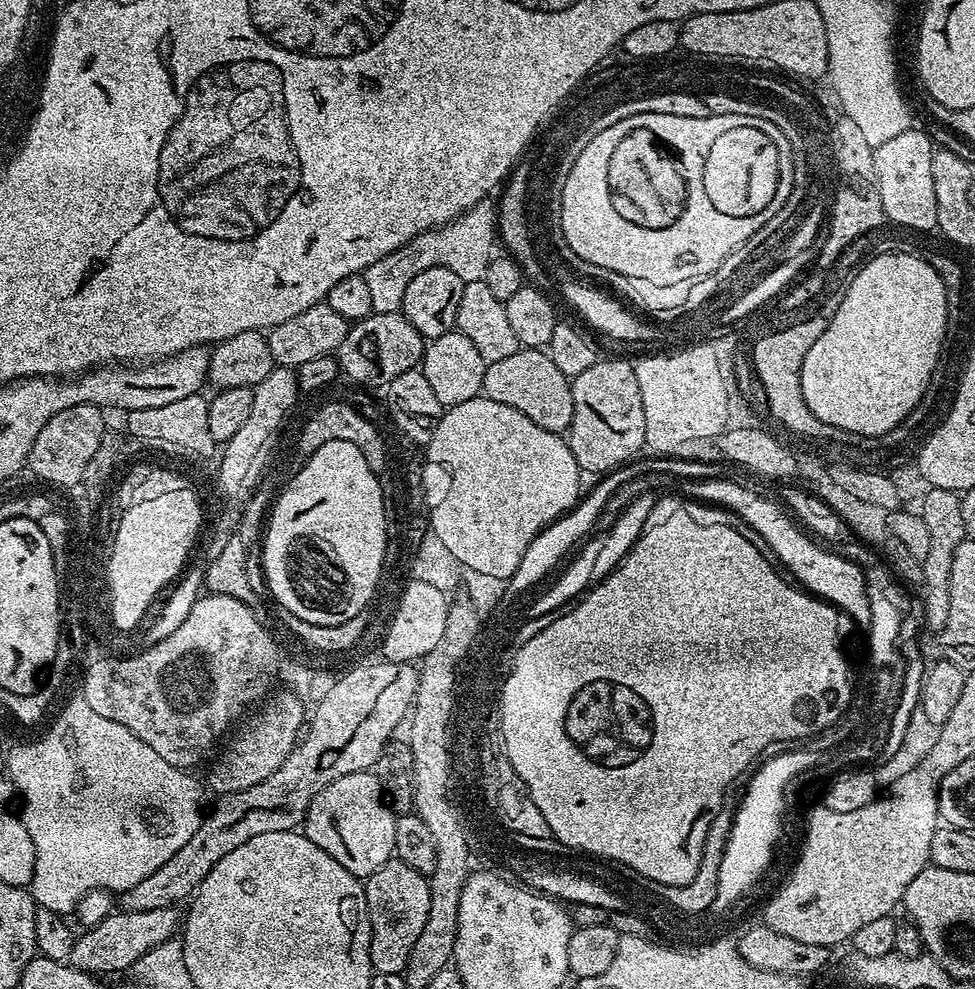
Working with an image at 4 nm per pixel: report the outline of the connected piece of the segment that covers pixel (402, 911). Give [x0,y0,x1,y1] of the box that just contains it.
[364,858,430,973]

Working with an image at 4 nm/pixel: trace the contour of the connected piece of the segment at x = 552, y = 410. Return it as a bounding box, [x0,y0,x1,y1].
[482,346,574,434]

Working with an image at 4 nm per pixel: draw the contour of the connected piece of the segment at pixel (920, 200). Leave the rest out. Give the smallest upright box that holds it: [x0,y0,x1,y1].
[872,126,937,232]

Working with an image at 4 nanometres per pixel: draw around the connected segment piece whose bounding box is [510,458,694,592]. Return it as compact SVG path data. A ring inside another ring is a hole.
M636 458L631 462L607 473L592 488L592 493L585 495L583 499L577 503L576 507L569 512L559 516L553 524L548 525L534 538L534 542L530 542L530 546L526 546L526 554L522 554L522 562L518 562L518 570L514 570L510 581L511 591L524 592L527 588L532 588L584 535L588 530L591 531L595 525L607 499L614 494L614 490L625 482L628 476L636 472L643 472L646 468L655 469L671 469L674 472L689 473L694 469L691 459L671 459L671 458ZM588 496L588 497L587 497Z

